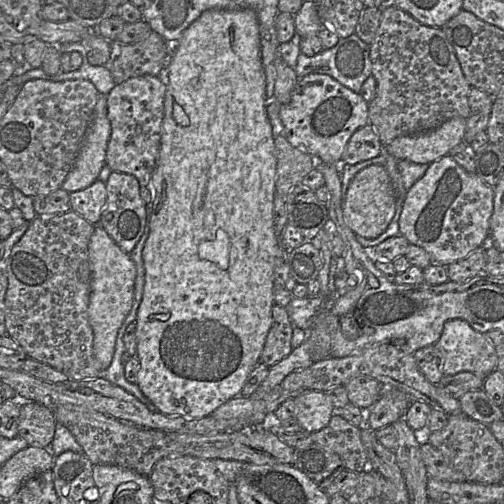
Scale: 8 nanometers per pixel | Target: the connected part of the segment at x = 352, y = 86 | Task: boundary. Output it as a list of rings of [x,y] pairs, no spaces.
[[[353,33],[347,38],[340,38],[333,48],[324,49],[315,56],[300,53],[295,72],[299,79],[310,73],[329,75],[353,92],[360,94],[364,81],[372,75],[370,45],[362,41],[356,33]]]

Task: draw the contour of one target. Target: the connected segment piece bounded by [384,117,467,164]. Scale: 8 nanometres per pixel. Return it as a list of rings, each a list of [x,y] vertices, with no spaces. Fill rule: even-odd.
[[[454,117],[444,122],[438,128],[411,136],[402,136],[394,139],[384,146],[384,150],[398,160],[408,160],[418,164],[431,164],[432,162],[449,155],[456,145],[464,140],[467,119]]]

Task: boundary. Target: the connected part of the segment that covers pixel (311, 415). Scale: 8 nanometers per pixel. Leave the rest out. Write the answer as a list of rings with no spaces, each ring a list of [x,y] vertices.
[[[306,391],[296,400],[296,419],[304,431],[315,433],[326,427],[335,413],[329,398],[323,391]]]

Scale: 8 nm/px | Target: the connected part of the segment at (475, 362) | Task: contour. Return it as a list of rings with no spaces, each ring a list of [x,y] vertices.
[[[465,320],[446,321],[434,346],[441,354],[444,376],[471,372],[486,377],[497,368],[493,343],[486,333],[475,331]]]

